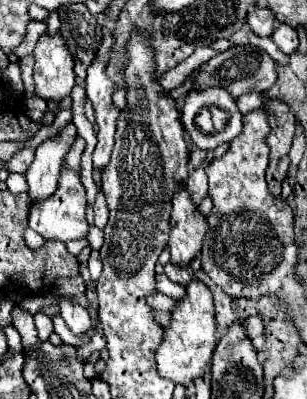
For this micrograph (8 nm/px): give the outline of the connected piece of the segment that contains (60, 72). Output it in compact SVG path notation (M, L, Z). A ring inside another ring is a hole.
M44 32L34 48L34 88L36 96L60 102L76 84L74 60L60 32Z

